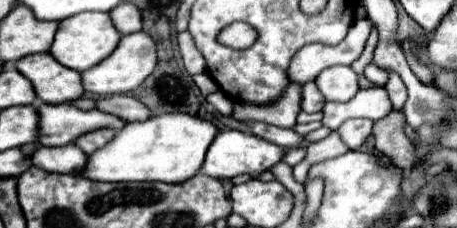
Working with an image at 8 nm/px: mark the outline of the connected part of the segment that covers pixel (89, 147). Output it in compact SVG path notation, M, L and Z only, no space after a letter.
M97 129L97 131L87 133L87 135L83 135L81 139L77 139L75 145L79 145L87 155L91 155L91 153L97 151L99 147L107 145L113 137L115 137L115 131L113 131L113 129Z

